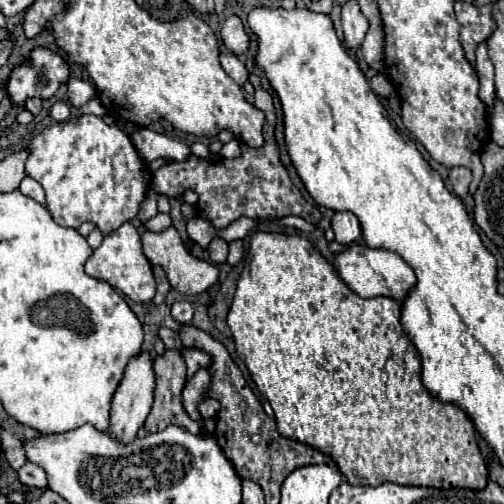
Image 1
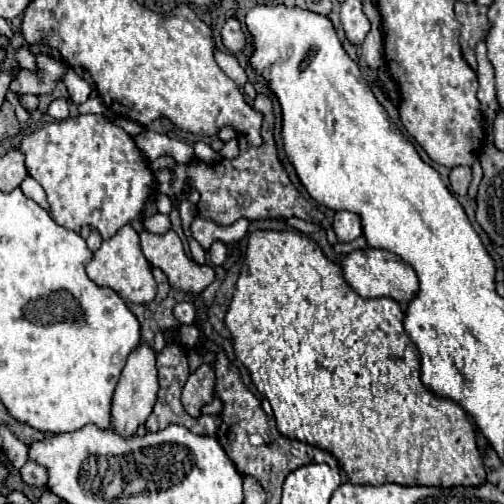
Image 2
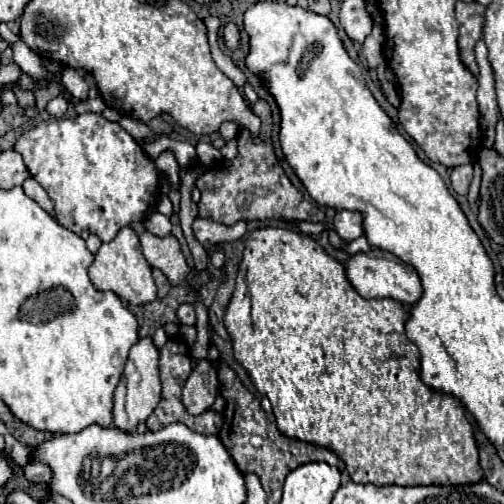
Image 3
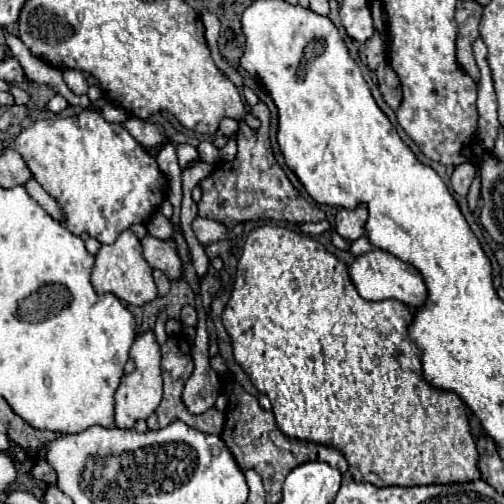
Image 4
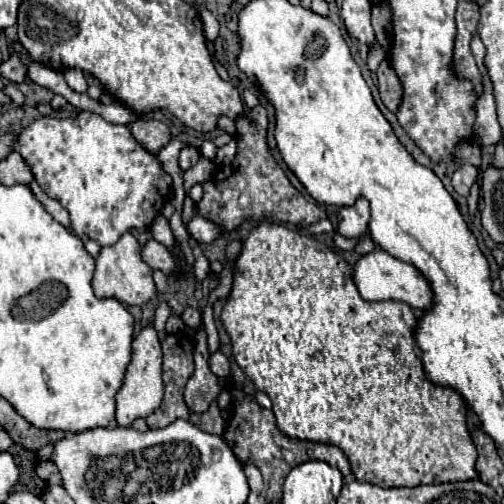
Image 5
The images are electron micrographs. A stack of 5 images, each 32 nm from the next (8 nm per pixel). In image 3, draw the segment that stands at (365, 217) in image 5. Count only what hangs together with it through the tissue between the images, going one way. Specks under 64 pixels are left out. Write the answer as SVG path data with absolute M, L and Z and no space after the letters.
M338 210L334 216L334 228L344 242L352 242L364 234L364 214L352 210Z

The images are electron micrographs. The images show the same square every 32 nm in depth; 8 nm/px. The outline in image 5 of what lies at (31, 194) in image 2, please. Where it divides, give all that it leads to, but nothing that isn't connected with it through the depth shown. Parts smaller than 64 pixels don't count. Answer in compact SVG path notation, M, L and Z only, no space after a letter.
M32 182L32 184L30 184L30 188L32 188L32 192L36 194L36 198L46 206L46 210L48 210L48 212L50 212L50 214L52 214L52 216L54 216L54 218L64 226L64 228L68 228L68 230L70 230L72 226L70 226L70 216L68 216L68 212L66 212L66 210L64 210L56 200L48 198L48 196L40 190L40 186L38 186L36 182Z

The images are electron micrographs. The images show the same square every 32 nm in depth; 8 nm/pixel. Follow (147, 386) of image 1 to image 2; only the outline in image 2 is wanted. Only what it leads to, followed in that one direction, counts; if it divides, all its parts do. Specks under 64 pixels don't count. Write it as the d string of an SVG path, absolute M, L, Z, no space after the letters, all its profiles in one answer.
M140 342L140 346L136 346L130 352L128 362L122 372L122 378L120 378L116 392L114 392L114 400L112 400L112 426L114 426L114 430L126 438L132 436L136 432L136 428L140 424L144 424L146 418L152 414L152 408L158 400L158 390L160 390L160 384L158 384L158 372L156 372L156 350L150 344Z

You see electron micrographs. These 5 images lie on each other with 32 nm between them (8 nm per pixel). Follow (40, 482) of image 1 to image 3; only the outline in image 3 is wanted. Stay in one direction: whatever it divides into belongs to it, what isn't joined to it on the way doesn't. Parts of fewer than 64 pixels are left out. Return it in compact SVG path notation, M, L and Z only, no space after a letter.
M30 462L24 468L24 474L30 482L46 482L48 484L48 480L52 480L52 470L46 464L40 464L40 462Z

